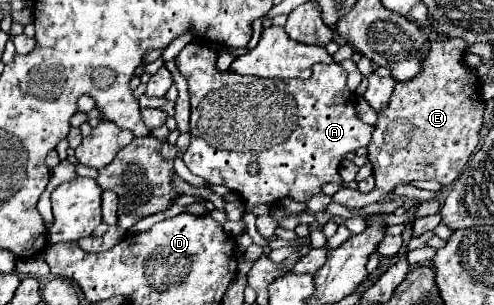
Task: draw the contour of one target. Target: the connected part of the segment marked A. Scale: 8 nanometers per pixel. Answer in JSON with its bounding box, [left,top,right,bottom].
[175,44,373,206]

